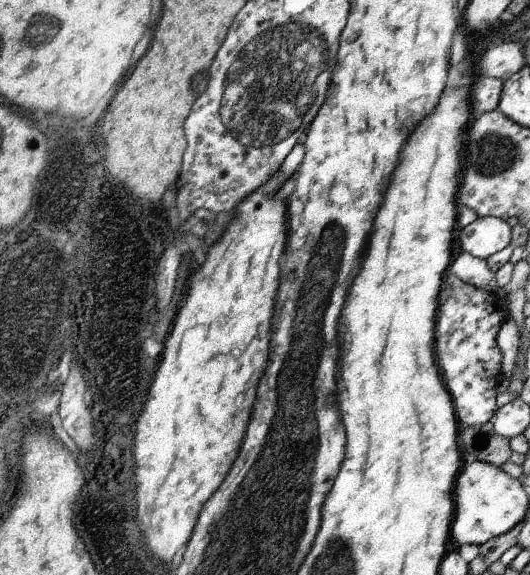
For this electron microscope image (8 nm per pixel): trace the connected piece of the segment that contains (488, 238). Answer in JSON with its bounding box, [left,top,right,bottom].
[461,218,513,258]

